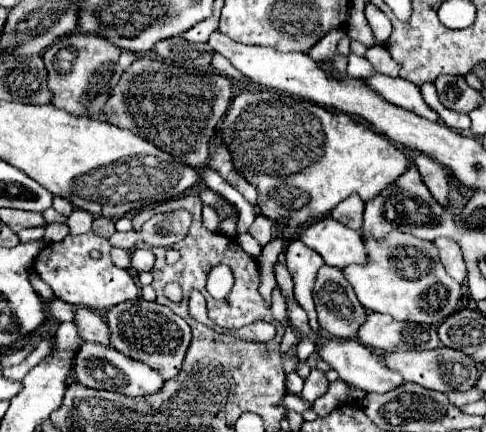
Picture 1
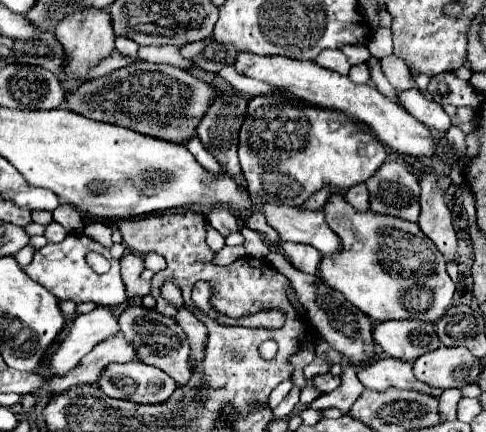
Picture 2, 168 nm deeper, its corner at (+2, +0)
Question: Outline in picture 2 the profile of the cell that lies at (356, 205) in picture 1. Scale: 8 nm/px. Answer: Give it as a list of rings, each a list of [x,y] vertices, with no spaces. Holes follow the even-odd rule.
[[[365,184],[353,186],[351,190],[345,192],[345,200],[347,200],[353,208],[357,208],[359,212],[369,210],[369,194],[367,194],[367,186],[365,186]]]

